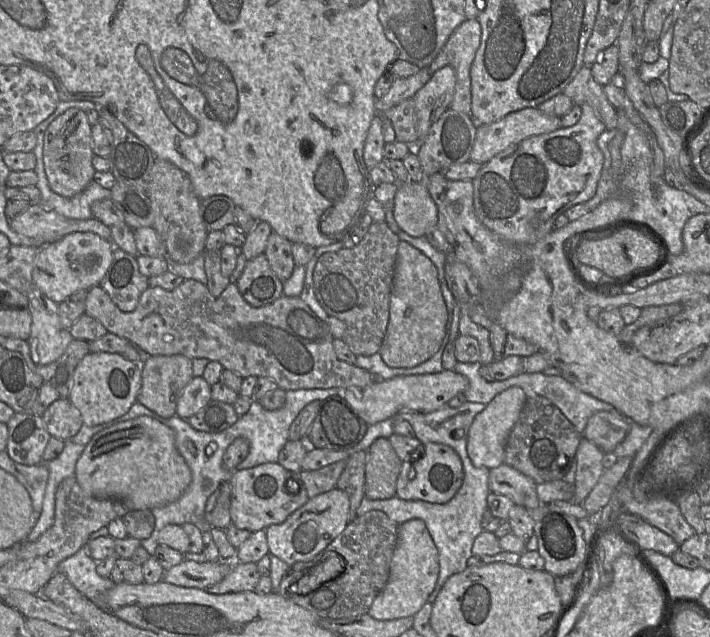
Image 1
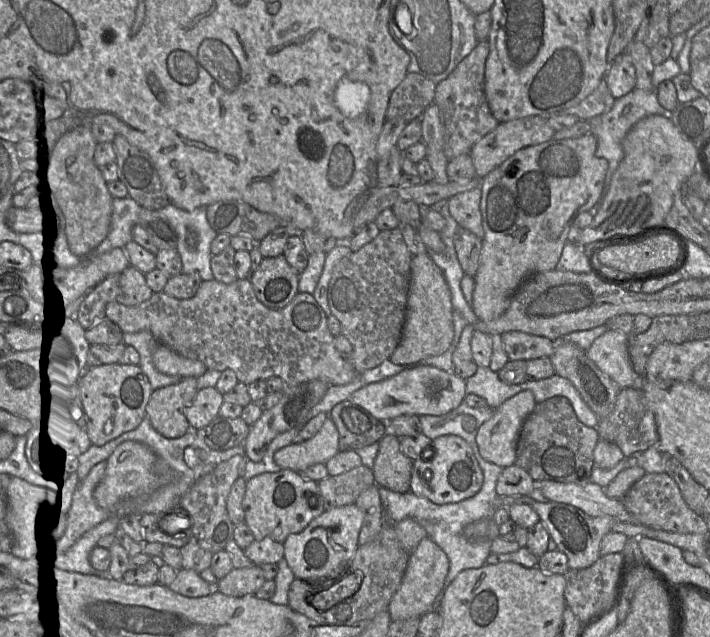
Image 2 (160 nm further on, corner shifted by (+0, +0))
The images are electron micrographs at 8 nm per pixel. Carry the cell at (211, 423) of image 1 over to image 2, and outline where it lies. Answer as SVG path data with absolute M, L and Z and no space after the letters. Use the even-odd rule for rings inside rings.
M218 415L207 426L197 431L209 448L215 451L226 451L243 447L249 435L250 426L241 418L225 418Z

